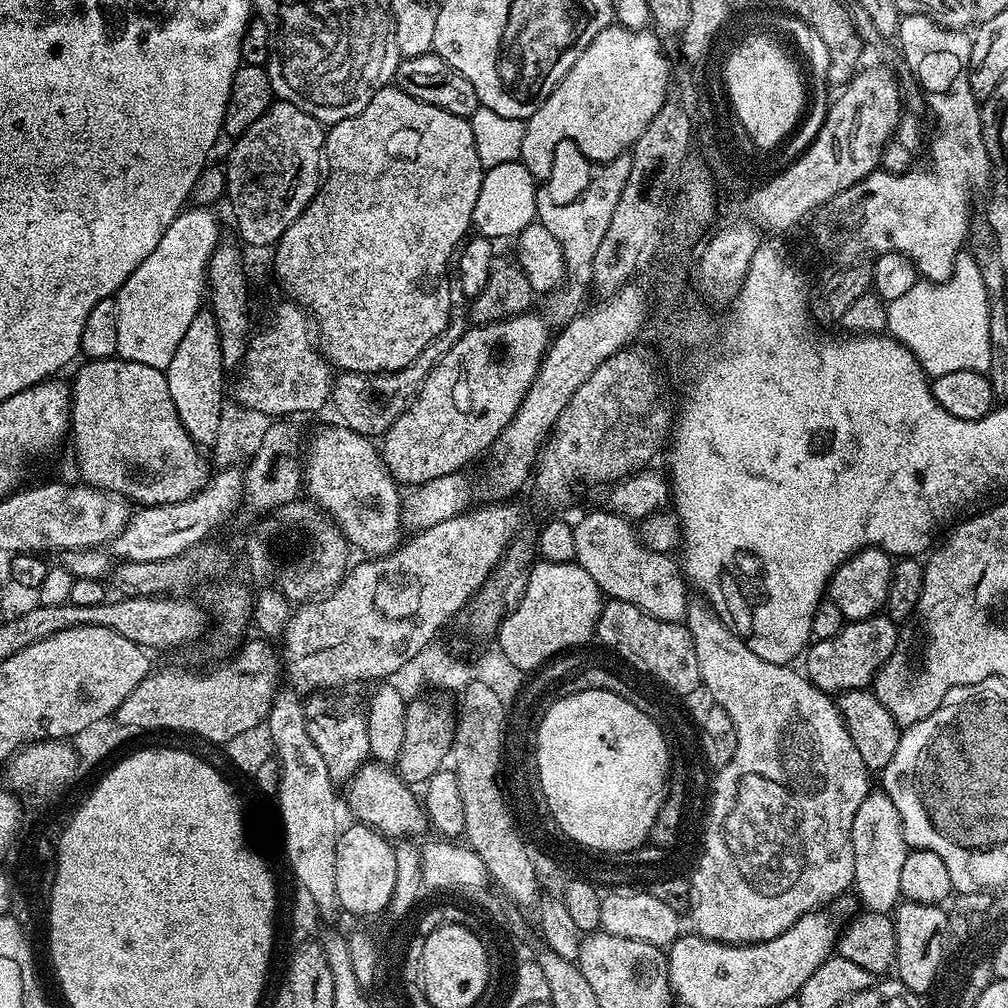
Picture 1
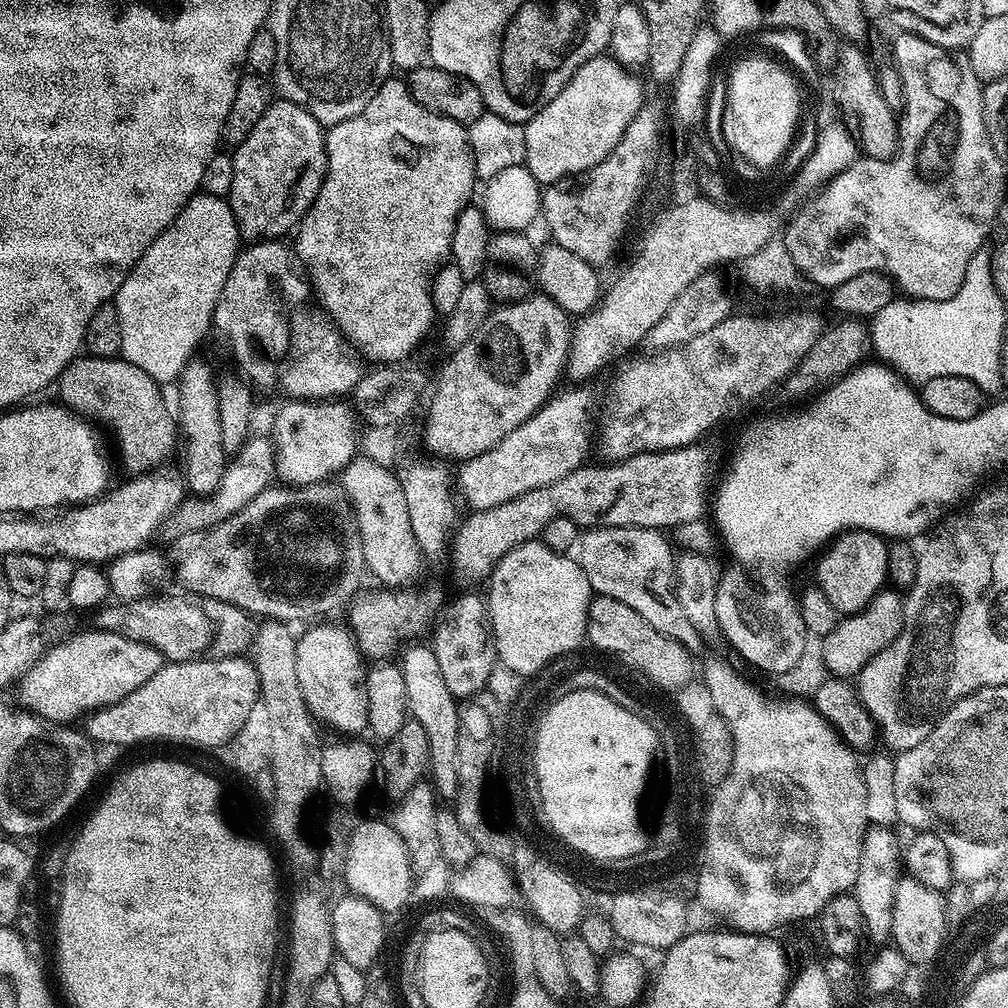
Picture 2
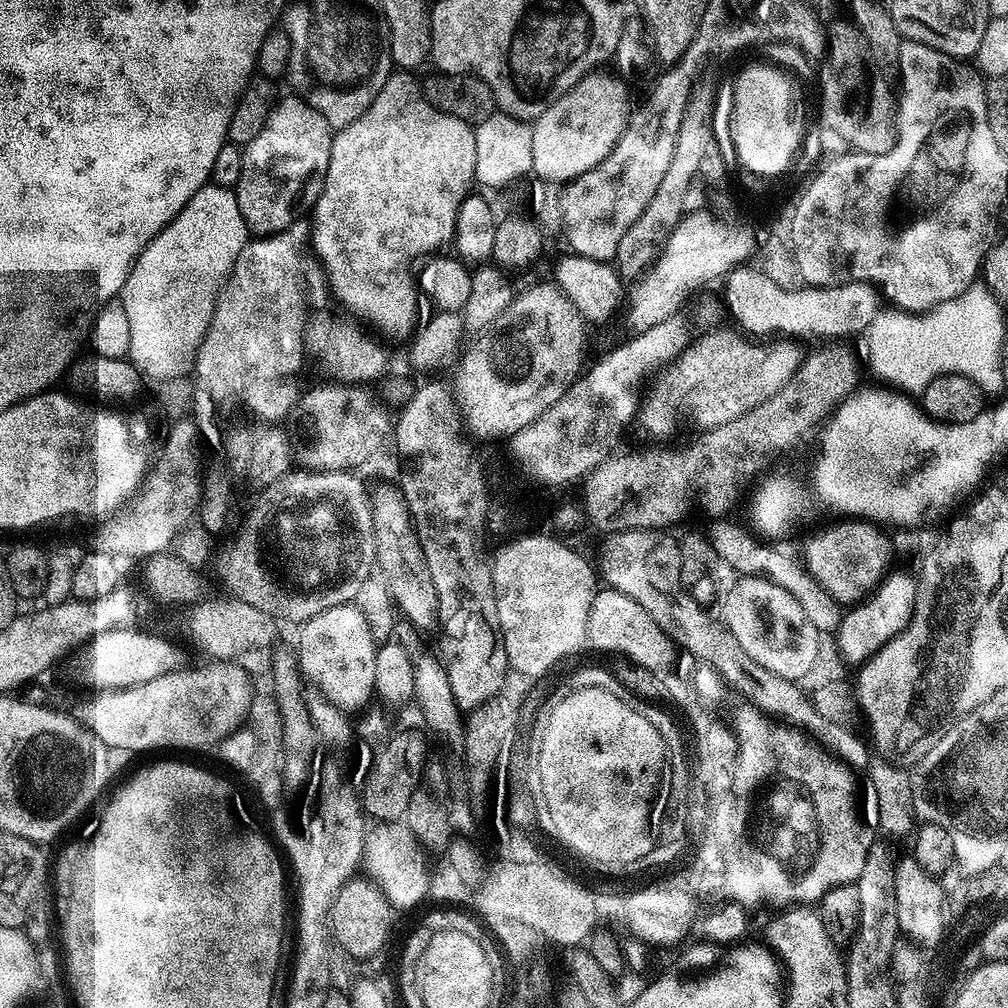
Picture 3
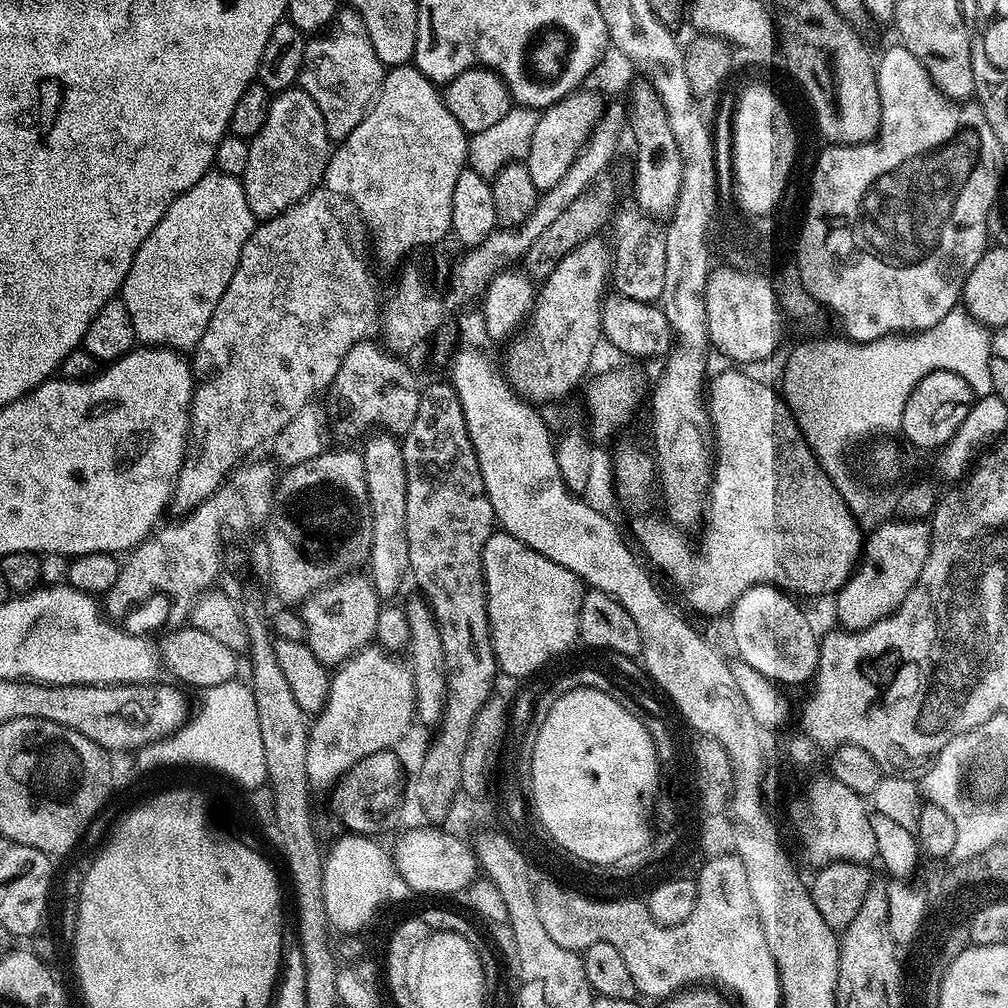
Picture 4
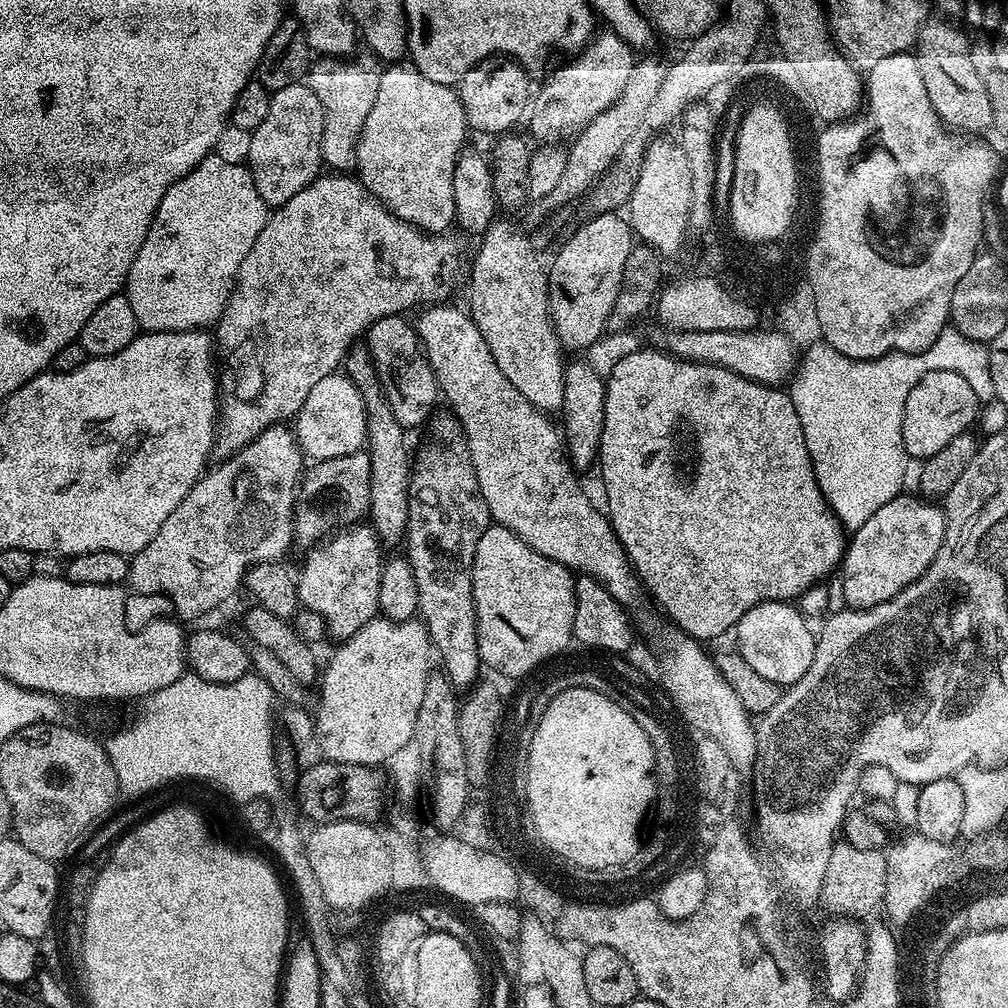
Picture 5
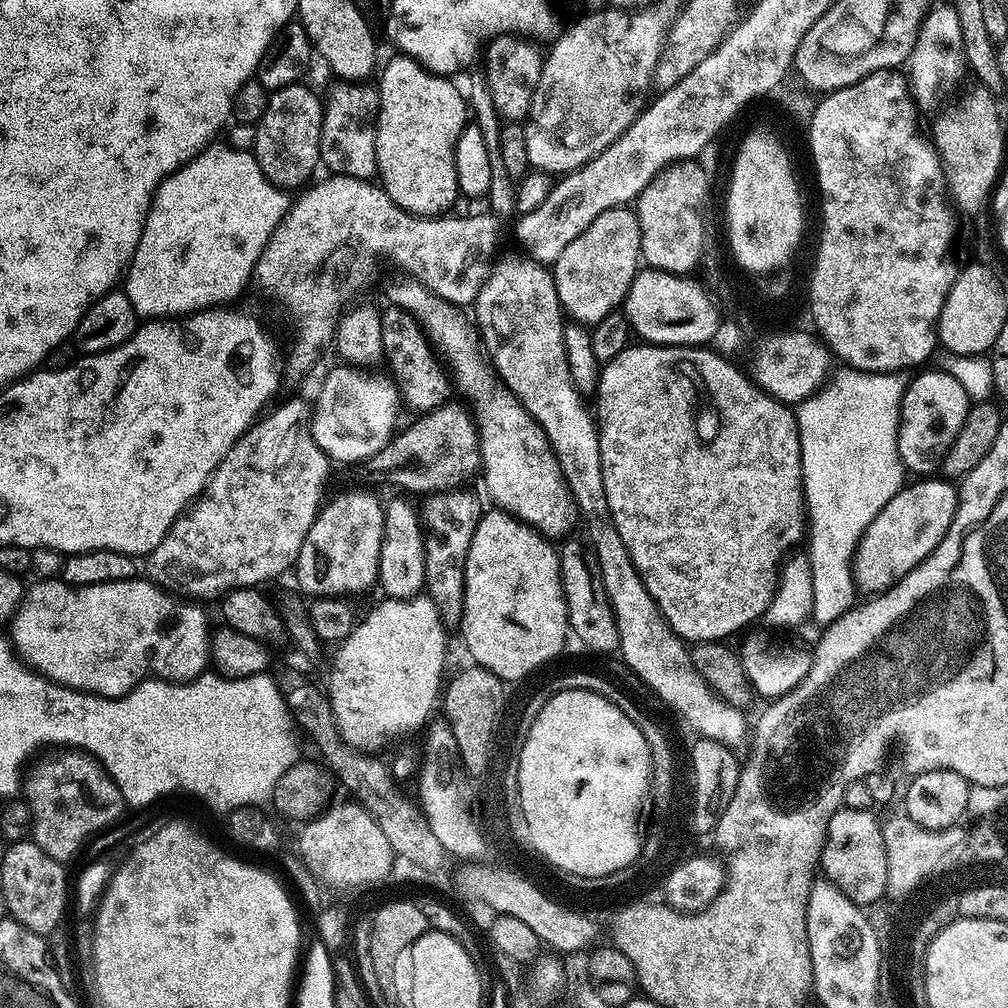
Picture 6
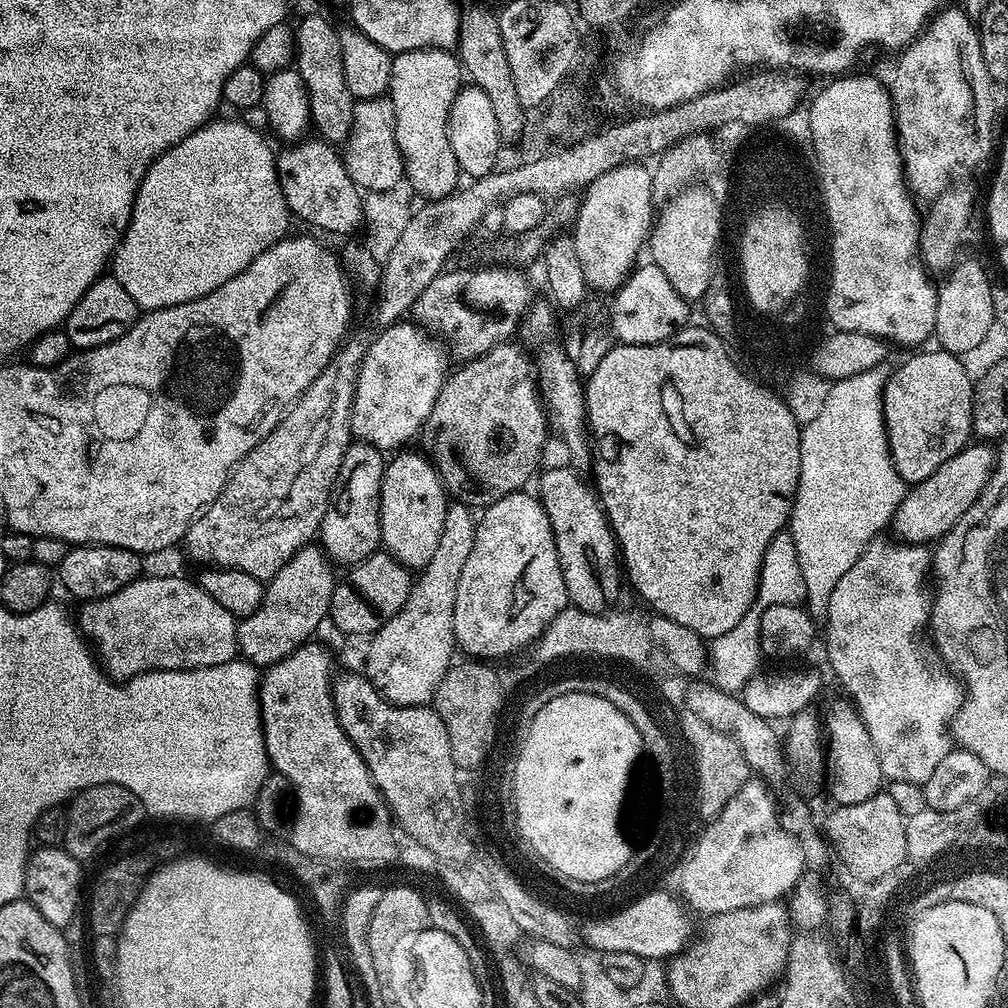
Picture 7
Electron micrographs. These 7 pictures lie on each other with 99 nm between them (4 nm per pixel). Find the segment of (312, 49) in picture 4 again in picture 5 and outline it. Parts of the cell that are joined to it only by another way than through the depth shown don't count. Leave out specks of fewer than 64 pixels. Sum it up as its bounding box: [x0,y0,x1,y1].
[306,58,381,170]

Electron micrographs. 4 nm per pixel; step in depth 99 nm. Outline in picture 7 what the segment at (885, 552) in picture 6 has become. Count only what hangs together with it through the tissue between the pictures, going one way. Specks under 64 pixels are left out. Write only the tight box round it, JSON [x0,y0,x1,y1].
[891,443,996,546]

